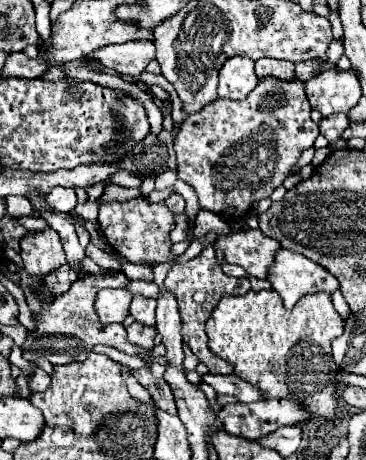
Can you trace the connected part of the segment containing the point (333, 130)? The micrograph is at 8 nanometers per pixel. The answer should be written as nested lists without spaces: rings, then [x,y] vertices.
[[[344,113],[332,115],[332,117],[324,117],[320,121],[320,133],[328,139],[330,145],[334,145],[342,137],[342,133],[344,133],[344,129],[348,125],[350,125],[350,121],[348,121],[348,117]]]

